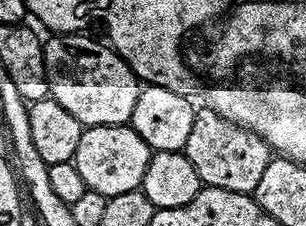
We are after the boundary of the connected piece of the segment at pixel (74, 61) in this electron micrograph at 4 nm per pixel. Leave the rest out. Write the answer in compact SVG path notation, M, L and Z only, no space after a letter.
M56 33L51 36L52 40L44 43L50 97L58 101L66 113L74 113L84 127L127 124L142 90L141 80L119 53L90 36L88 33Z

